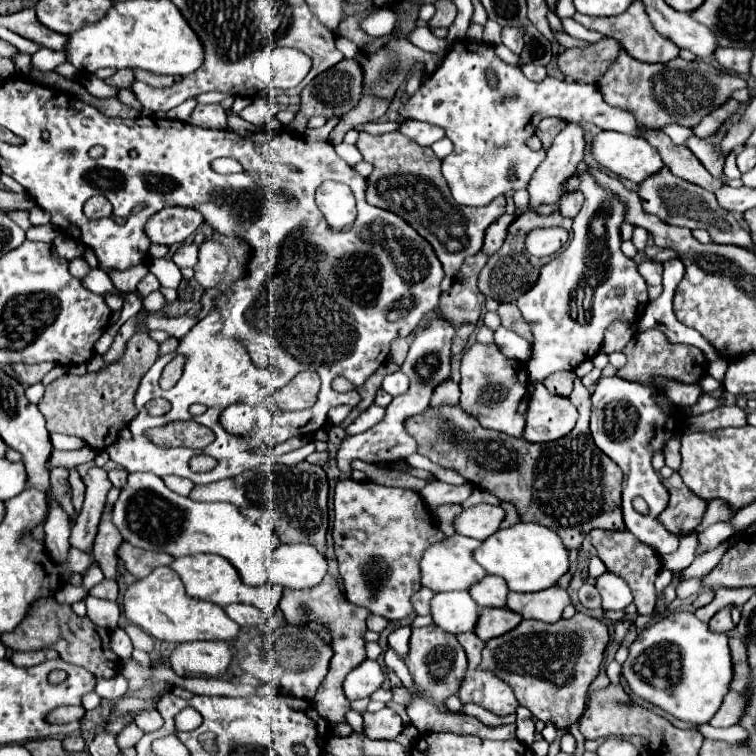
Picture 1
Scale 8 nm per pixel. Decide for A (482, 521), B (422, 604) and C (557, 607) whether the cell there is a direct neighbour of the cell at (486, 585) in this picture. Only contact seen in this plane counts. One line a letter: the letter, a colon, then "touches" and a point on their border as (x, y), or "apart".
A: apart
B: apart
C: touches (506, 598)

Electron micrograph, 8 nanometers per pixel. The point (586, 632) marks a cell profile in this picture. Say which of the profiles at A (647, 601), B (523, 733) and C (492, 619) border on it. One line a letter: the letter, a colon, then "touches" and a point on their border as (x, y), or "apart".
A: apart
B: touches (527, 708)
C: touches (506, 632)

